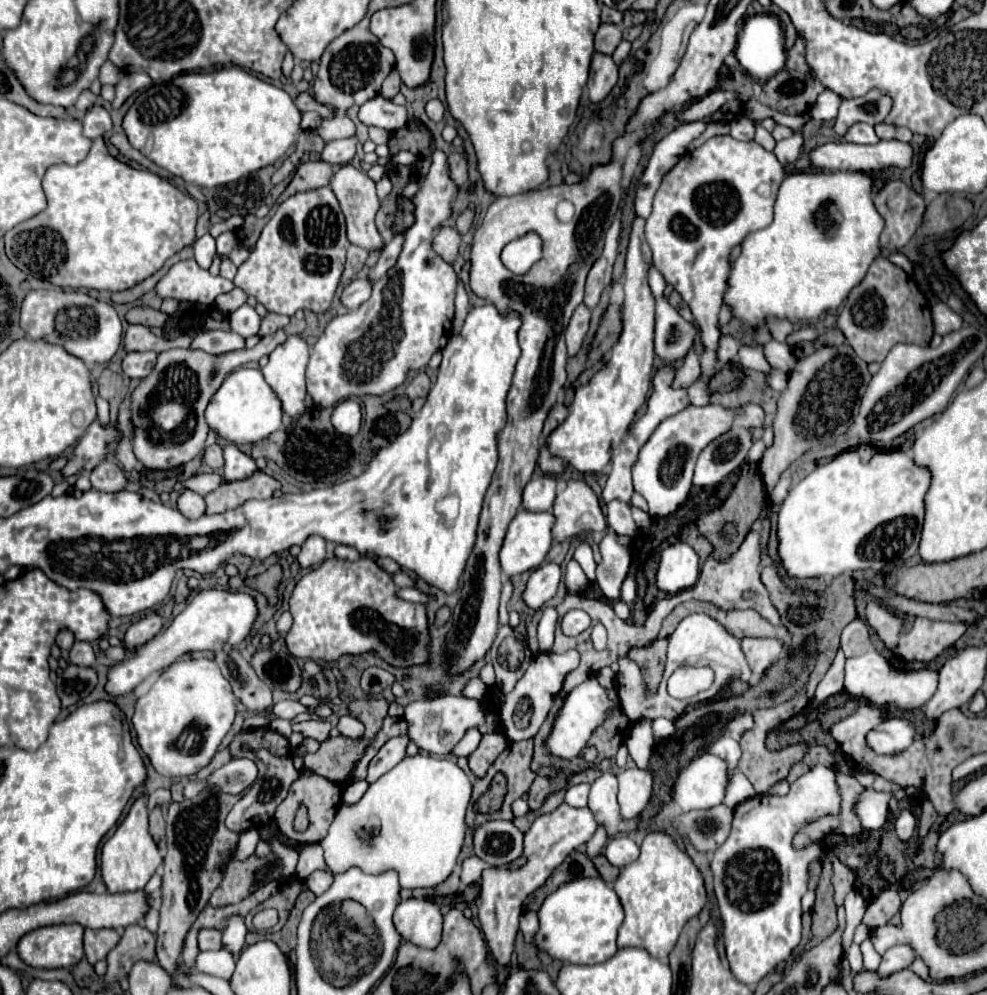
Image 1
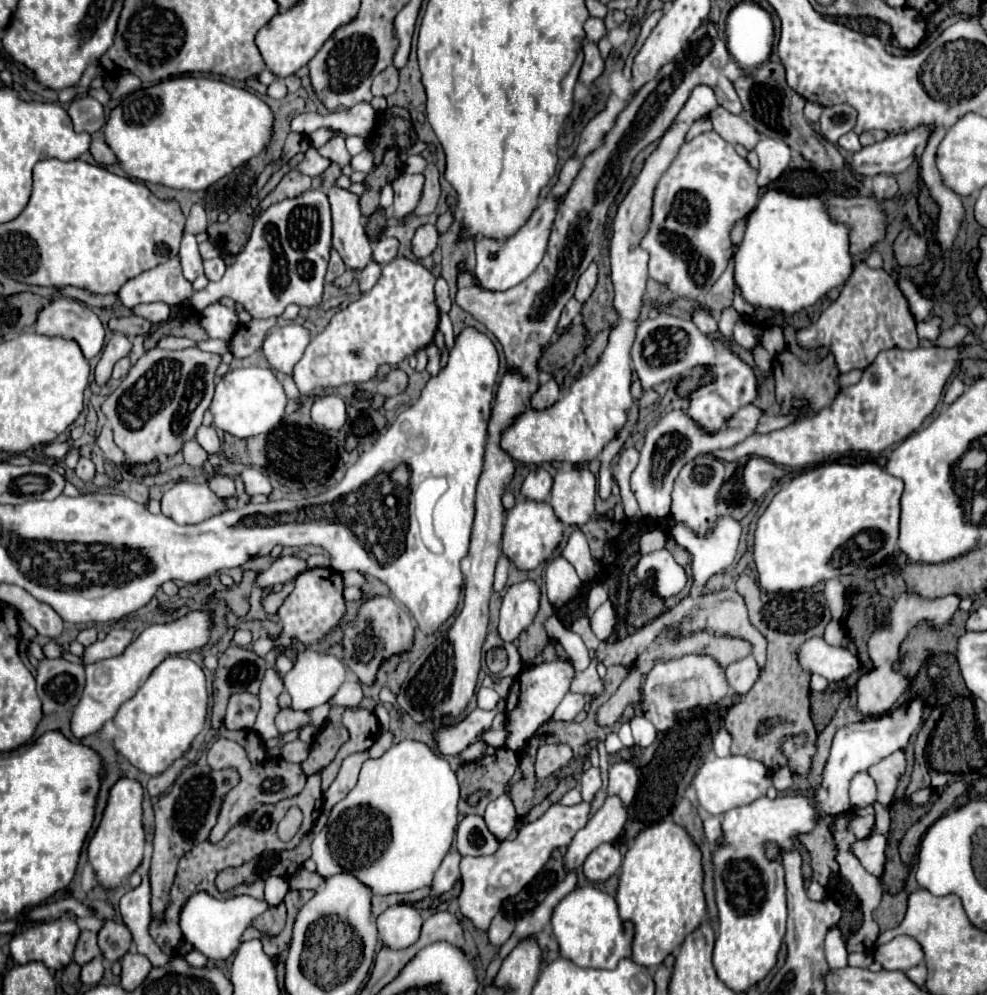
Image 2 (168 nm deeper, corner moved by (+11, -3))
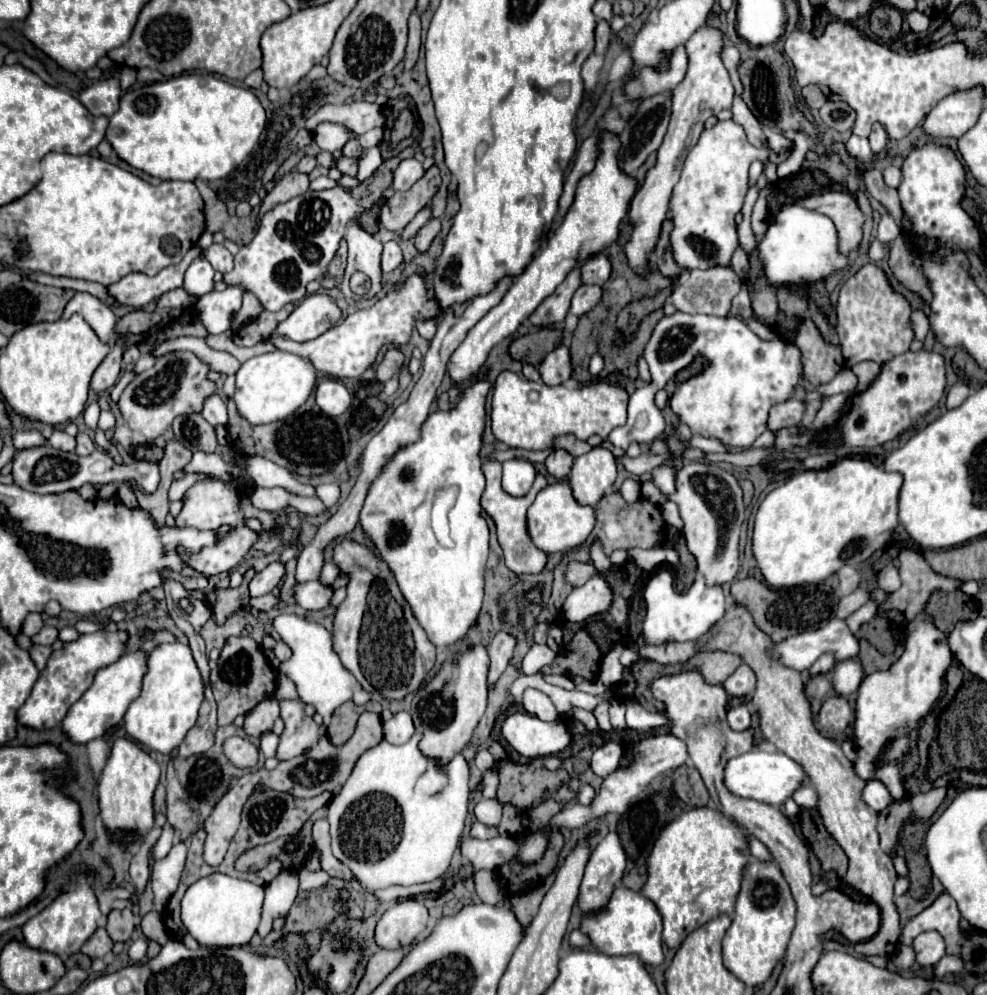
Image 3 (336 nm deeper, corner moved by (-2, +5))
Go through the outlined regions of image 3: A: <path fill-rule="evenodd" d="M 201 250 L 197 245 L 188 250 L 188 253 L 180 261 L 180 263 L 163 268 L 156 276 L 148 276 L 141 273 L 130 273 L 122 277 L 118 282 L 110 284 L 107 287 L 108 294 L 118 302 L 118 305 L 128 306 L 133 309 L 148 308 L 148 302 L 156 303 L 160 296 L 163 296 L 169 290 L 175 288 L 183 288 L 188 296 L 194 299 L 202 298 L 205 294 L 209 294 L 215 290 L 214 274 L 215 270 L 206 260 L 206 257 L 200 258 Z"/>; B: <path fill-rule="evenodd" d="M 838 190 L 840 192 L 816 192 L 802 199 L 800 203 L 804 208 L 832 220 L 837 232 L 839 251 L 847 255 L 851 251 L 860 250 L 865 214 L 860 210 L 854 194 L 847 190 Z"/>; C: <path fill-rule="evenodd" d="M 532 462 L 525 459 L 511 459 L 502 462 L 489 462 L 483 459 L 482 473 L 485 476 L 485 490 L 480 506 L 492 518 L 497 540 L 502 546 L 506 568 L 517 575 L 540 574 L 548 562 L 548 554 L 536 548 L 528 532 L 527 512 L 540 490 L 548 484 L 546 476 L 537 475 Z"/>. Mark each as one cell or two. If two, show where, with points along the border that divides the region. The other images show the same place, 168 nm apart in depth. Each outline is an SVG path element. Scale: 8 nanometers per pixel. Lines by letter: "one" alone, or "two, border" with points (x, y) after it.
A: two, border (198, 257), (186, 268), (181, 287)
B: one
C: two, border (501, 464), (501, 487), (507, 493), (514, 496), (524, 495), (537, 475)

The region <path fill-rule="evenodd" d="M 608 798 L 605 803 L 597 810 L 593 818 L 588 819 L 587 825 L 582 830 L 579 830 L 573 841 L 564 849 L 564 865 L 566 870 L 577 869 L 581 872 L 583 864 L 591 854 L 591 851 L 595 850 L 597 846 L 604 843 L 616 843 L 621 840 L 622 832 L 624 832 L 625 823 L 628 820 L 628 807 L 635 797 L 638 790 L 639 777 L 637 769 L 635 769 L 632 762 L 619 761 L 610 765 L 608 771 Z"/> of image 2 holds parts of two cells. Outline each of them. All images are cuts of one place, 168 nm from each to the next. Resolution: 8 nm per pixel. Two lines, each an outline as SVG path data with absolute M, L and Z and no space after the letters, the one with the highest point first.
M619 761L610 765L608 771L608 795L618 795L623 804L629 807L638 790L639 777L632 762Z
M608 795L605 803L597 810L587 825L579 830L573 841L564 849L566 870L577 869L581 872L583 864L597 846L616 843L621 840L625 823L628 820L628 807L618 795Z

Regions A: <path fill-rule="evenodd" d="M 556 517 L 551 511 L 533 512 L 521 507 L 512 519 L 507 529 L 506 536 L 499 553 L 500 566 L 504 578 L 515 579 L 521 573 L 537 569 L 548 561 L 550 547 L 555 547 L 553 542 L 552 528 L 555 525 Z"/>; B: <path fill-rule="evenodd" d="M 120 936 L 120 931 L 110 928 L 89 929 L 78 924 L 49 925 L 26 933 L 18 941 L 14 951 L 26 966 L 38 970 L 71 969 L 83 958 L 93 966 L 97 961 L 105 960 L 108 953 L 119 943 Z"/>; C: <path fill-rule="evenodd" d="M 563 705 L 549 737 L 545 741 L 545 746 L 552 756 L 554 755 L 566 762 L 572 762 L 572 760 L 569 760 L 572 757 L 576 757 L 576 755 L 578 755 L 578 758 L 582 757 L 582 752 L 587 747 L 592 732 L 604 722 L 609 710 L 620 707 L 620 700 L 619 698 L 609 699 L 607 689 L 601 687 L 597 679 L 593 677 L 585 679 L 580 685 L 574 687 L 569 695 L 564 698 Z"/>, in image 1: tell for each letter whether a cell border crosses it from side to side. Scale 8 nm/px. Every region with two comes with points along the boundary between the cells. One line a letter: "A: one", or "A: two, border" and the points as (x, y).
A: one
B: two, border (85, 928), (82, 936), (82, 948), (85, 957)
C: one

